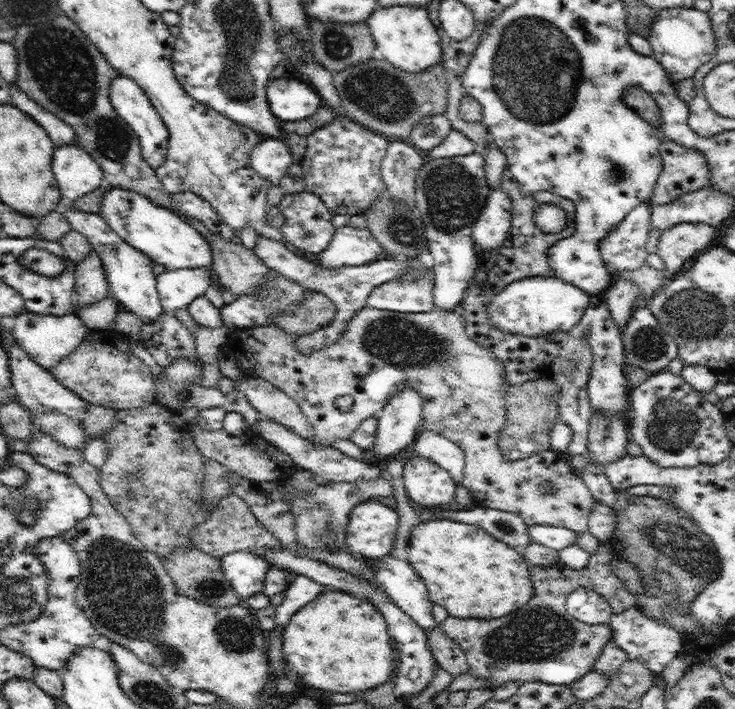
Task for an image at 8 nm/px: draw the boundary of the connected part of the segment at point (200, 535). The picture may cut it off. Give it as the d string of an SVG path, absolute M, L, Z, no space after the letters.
M234 493L222 497L219 504L211 510L210 516L200 525L191 530L193 546L206 554L218 557L219 559L231 552L248 552L258 556L265 556L267 548L281 548L283 544L255 518L254 513Z

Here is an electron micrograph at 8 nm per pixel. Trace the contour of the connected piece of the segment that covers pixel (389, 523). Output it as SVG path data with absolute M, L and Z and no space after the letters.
M380 501L361 502L350 511L345 550L362 559L384 558L395 546L399 514Z

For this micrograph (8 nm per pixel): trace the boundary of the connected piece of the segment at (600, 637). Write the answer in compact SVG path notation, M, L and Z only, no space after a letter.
M606 542L600 545L596 555L589 557L586 568L574 570L560 561L550 566L530 565L534 596L530 601L502 618L490 620L455 618L448 616L440 626L442 632L458 646L466 656L470 675L490 680L489 689L496 690L507 682L538 681L548 684L569 685L591 672L602 649L613 639L608 624L584 624L566 613L566 600L574 590L585 587L602 595L612 608L612 614L621 614L636 605L634 597L624 583L614 574L612 560L619 560Z

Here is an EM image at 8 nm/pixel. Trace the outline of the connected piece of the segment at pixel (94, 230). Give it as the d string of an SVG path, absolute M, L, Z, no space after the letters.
M67 201L62 202L60 210L71 224L71 228L82 233L94 252L98 252L106 271L110 294L120 302L121 308L134 312L142 320L158 318L164 310L157 291L157 276L152 270L152 260L122 240L122 237L119 237L99 214L78 210Z

